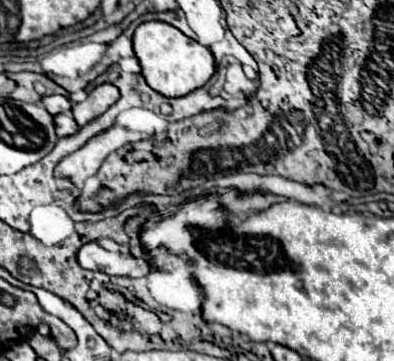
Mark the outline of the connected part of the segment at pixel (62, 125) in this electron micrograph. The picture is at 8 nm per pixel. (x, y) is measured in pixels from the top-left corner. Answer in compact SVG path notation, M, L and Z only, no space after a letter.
M66 113L54 115L54 125L56 125L56 135L58 135L58 137L72 135L72 133L78 131L78 125L76 125L76 121L72 119L72 115L66 115Z

